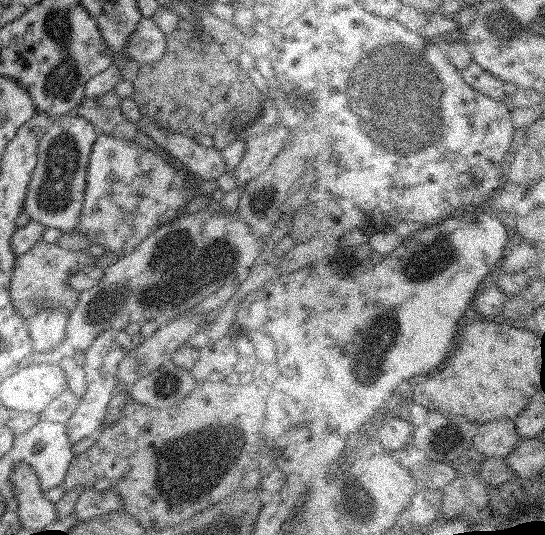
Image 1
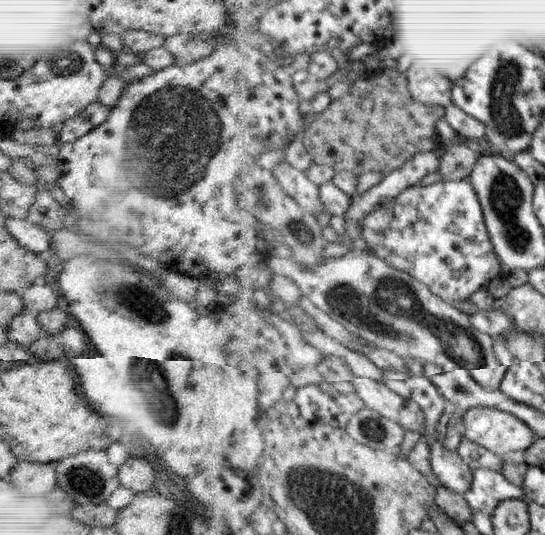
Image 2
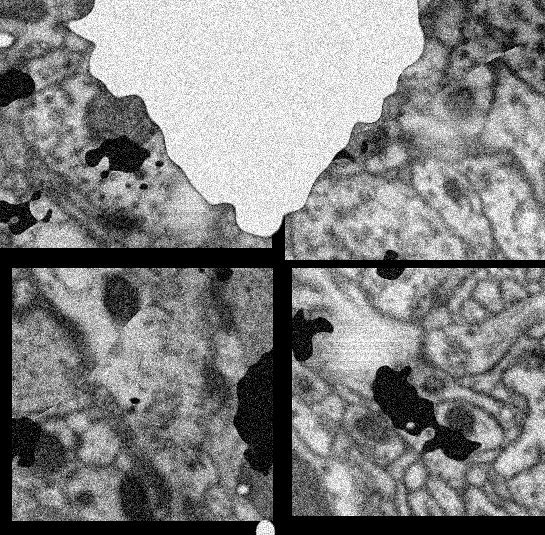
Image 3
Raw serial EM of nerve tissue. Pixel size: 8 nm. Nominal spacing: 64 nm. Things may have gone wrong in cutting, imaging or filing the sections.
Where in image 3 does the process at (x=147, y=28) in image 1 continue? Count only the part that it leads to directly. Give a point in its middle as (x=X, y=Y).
(x=422, y=65)

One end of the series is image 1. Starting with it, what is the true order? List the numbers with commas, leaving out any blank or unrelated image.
1, 2, 3

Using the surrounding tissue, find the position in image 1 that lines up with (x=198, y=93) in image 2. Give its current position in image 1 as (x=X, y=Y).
(x=369, y=51)

